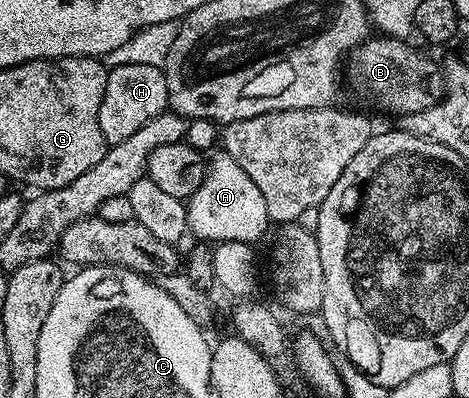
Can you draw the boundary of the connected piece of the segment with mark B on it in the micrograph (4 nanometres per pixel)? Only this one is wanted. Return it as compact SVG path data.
M369 36L352 51L346 62L346 78L372 106L388 110L397 116L426 112L434 104L444 101L444 72L441 63L435 62L403 38Z

